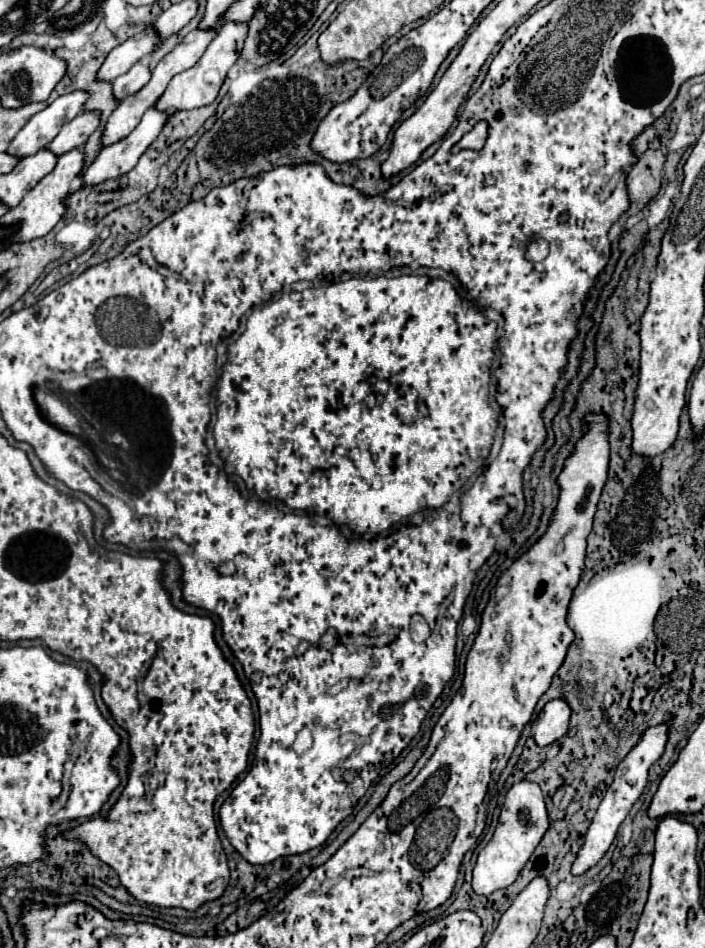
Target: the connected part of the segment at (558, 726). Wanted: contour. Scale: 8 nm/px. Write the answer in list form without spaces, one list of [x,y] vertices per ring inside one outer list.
[[[550,700],[538,718],[532,722],[534,740],[538,746],[554,744],[568,732],[570,722],[570,706],[564,700]]]

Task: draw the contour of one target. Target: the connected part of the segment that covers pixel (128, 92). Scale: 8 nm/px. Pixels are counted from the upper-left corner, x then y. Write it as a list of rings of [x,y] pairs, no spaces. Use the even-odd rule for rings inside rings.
[[[146,60],[136,62],[126,74],[118,76],[112,82],[112,94],[118,102],[122,102],[124,98],[134,96],[138,90],[142,90],[148,84],[148,80],[150,80],[150,70],[148,70]]]

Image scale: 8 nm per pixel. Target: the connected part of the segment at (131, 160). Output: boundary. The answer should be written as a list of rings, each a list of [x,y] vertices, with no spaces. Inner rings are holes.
[[[154,106],[142,116],[140,124],[120,142],[106,146],[100,150],[96,160],[84,170],[82,182],[84,188],[102,184],[110,178],[120,178],[122,174],[130,172],[146,148],[156,140],[162,126],[166,124],[168,114],[158,112]]]

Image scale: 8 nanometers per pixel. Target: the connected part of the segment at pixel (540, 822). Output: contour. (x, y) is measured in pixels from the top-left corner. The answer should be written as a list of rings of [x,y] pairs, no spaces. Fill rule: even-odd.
[[[522,780],[514,784],[502,804],[500,820],[494,830],[492,840],[480,850],[476,866],[474,866],[474,878],[472,878],[472,888],[476,894],[492,894],[494,890],[508,888],[532,856],[534,848],[540,844],[542,836],[548,830],[548,810],[544,804],[544,794],[536,782]]]

